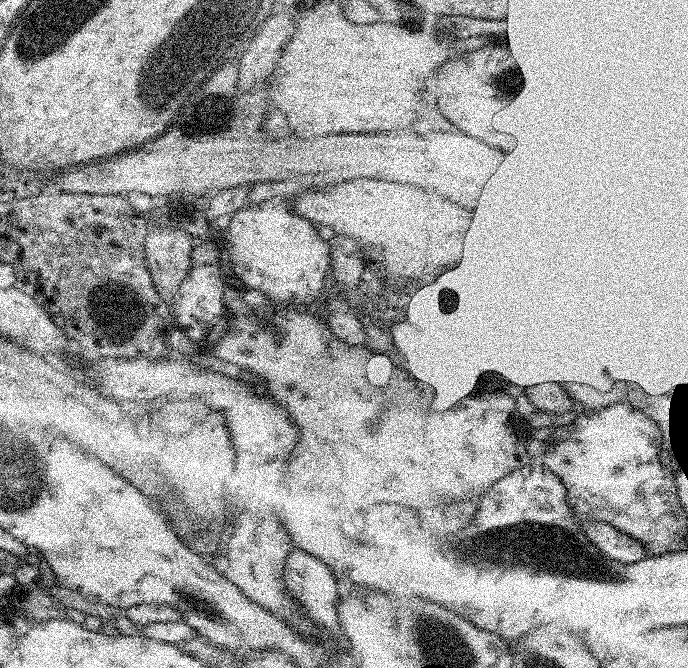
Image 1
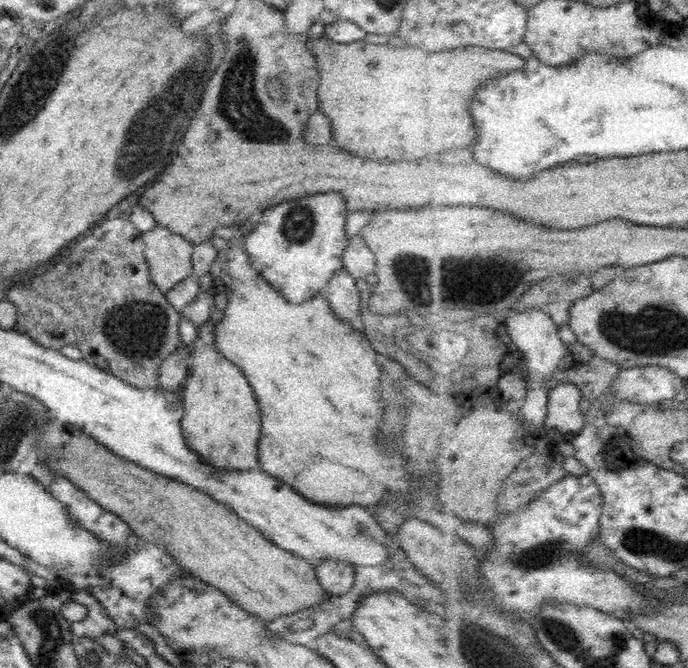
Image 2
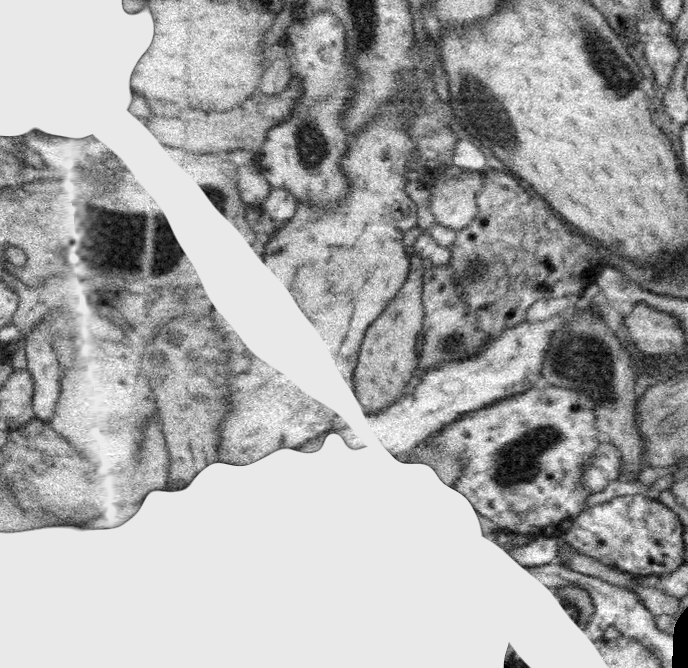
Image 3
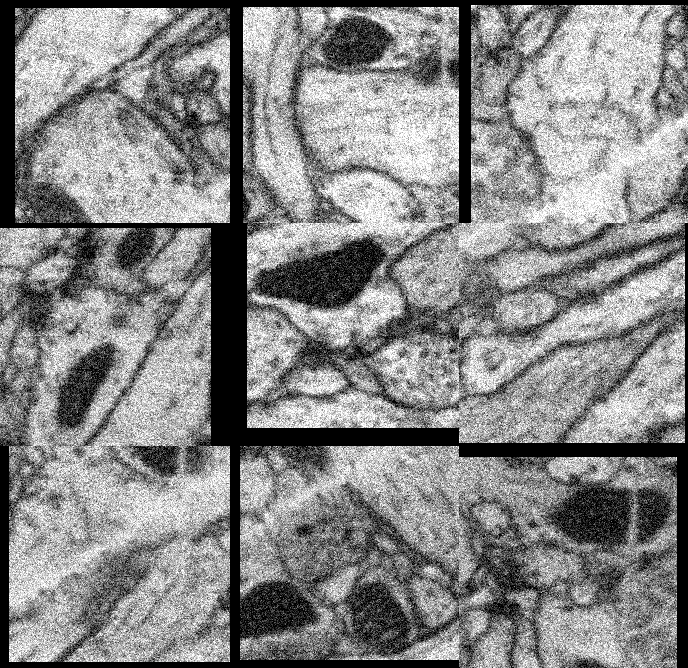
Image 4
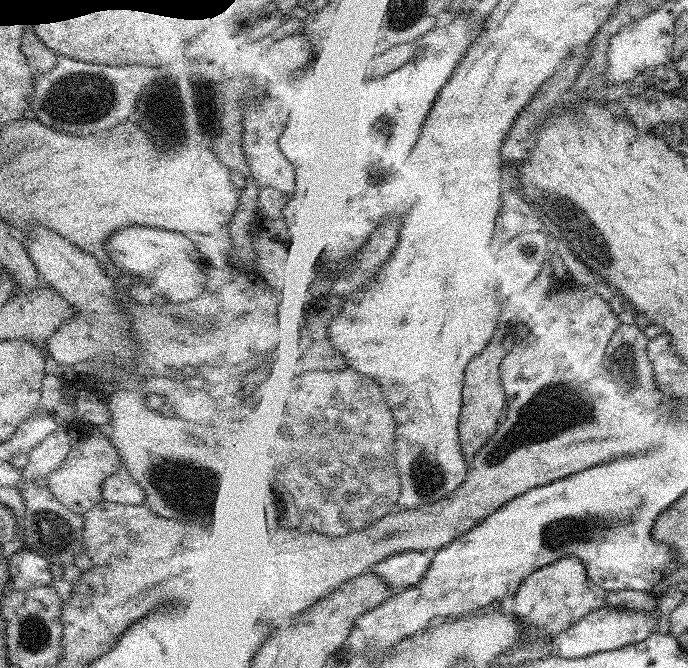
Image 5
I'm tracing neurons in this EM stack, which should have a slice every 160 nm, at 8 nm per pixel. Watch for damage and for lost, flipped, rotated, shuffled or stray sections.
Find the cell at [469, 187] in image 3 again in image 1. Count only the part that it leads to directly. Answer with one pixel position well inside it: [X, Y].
[165, 252]

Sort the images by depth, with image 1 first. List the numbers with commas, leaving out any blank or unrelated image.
1, 2, 3, 4, 5

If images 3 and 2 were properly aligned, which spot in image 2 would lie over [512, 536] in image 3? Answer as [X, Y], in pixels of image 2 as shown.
[99, 591]

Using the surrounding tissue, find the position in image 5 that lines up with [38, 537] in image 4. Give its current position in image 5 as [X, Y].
[89, 608]

